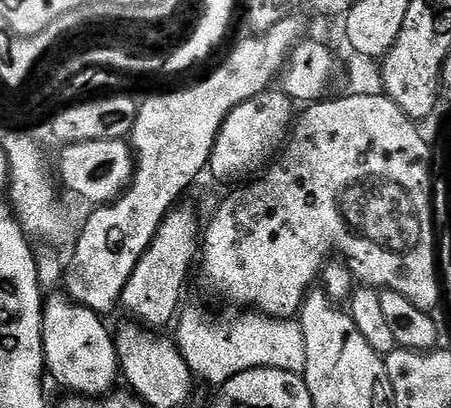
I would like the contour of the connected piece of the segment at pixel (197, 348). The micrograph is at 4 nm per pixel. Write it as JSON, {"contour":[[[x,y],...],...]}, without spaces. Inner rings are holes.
{"contour":[[[199,308],[182,310],[176,320],[177,335],[175,342],[187,365],[198,380],[220,385],[241,371],[251,369],[283,369],[284,371],[305,370],[305,342],[300,326],[293,325],[289,331],[289,340],[285,340],[282,320],[271,319],[260,313],[245,313],[242,319],[225,319],[222,323],[213,323],[209,315]]]}

